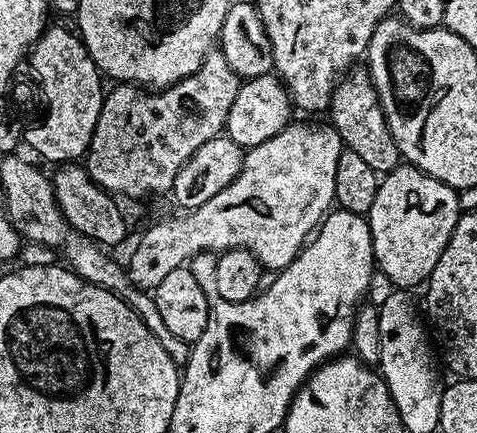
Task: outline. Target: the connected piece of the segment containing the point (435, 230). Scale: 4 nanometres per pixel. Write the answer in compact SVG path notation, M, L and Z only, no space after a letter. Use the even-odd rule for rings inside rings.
M400 162L380 179L377 198L373 198L373 206L366 215L378 271L386 274L399 290L426 285L433 266L437 266L445 246L449 246L449 238L453 238L460 215L456 189L412 164Z

